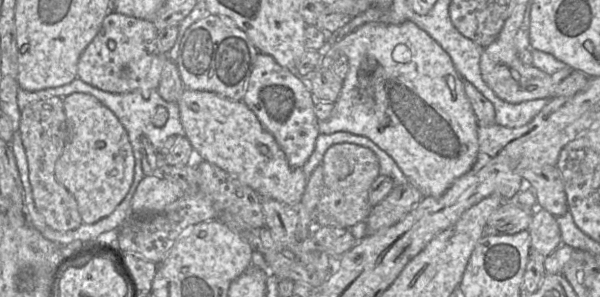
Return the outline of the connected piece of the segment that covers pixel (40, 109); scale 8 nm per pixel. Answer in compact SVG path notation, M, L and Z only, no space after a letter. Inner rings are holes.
M49 97L28 105L21 114L19 133L26 150L29 179L38 211L53 229L68 231L80 227L83 221L76 199L55 176L55 165L67 140L67 121L63 98Z

